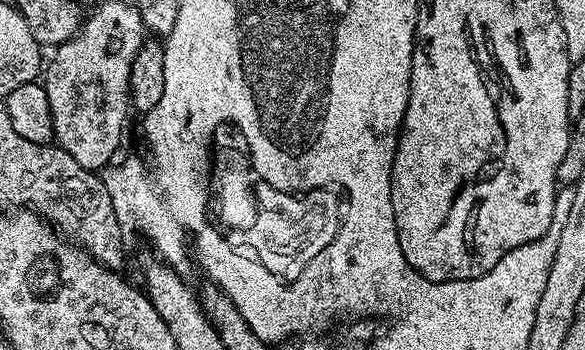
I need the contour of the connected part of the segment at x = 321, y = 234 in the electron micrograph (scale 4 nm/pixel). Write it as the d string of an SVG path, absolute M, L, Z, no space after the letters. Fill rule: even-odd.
M264 182L255 188L257 199L256 240L264 263L284 275L299 275L307 272L310 260L319 251L333 246L342 227L342 203L332 189L309 190L303 194L282 192ZM288 205L288 209L280 209Z

